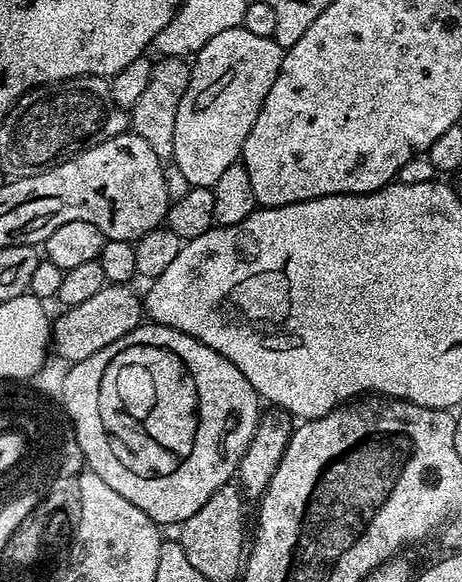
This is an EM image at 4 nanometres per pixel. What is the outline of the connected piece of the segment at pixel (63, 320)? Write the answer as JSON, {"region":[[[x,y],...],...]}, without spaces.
{"region":[[[105,285],[89,301],[65,309],[62,315],[55,317],[53,343],[60,346],[61,356],[72,364],[85,360],[90,354],[104,349],[110,342],[117,341],[139,327],[142,320],[142,302],[139,295],[136,296],[132,290],[129,285]]]}

